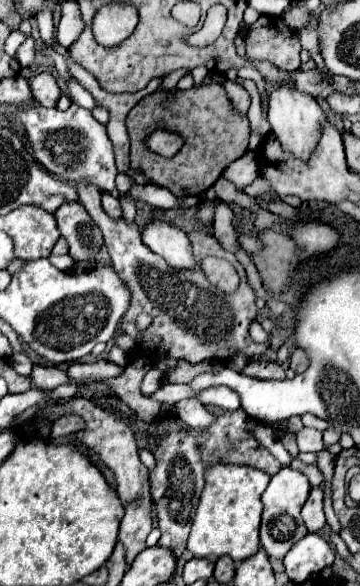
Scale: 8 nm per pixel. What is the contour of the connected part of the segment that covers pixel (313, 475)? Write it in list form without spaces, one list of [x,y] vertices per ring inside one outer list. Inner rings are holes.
[[[298,458],[290,464],[292,468],[296,468],[296,470],[300,470],[308,480],[310,480],[310,484],[312,484],[312,488],[320,488],[320,484],[322,484],[322,480],[324,480],[324,476],[322,476],[322,472],[316,468],[316,466],[308,466],[308,464],[304,464],[304,462],[300,462]]]

